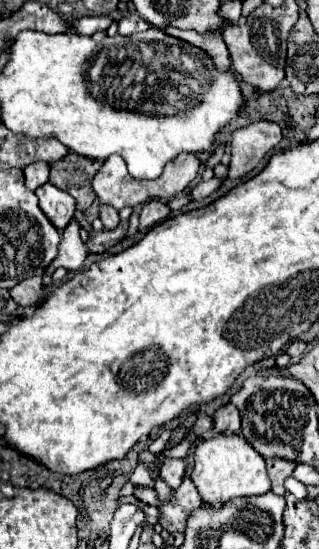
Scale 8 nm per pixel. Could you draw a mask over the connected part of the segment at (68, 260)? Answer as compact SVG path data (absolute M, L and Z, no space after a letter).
M74 218L62 232L62 242L60 242L60 252L58 256L52 260L52 264L46 268L46 274L52 276L56 268L66 268L66 270L80 270L82 262L86 258L88 250L84 248L82 240L80 240L80 224Z

